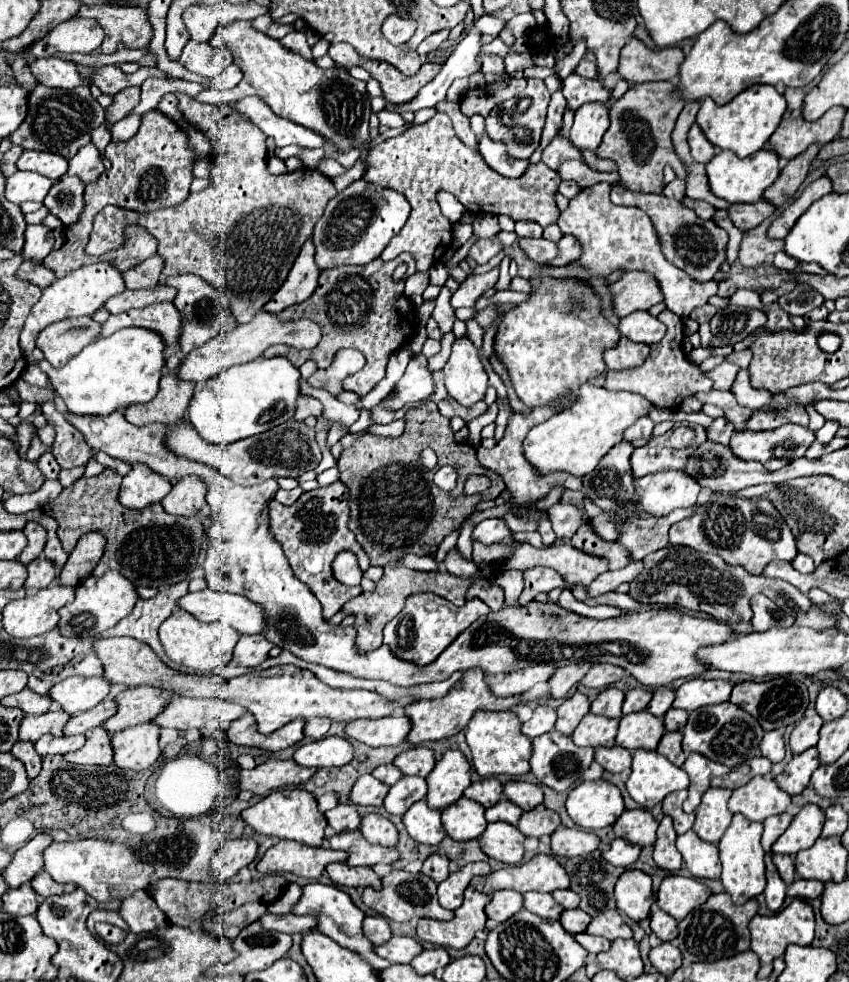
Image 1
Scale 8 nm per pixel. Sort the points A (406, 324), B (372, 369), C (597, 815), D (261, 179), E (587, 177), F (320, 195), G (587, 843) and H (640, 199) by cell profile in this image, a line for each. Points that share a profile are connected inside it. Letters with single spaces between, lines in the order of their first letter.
A B
C
D F
E
G
H

